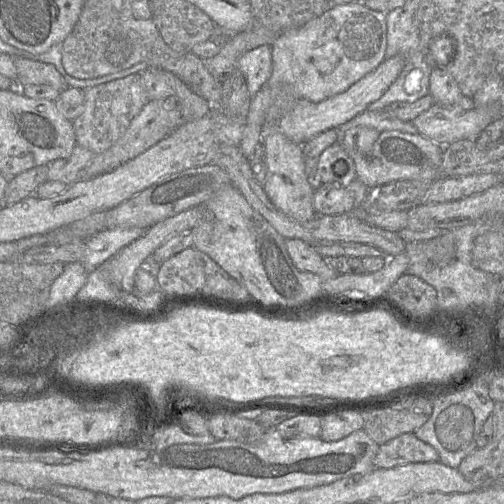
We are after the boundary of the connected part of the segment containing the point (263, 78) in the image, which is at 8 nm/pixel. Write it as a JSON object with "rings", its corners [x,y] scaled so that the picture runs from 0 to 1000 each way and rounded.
{"rings":[[[526,87],[488,101],[474,113],[470,129],[500,196],[538,151],[538,89]]]}

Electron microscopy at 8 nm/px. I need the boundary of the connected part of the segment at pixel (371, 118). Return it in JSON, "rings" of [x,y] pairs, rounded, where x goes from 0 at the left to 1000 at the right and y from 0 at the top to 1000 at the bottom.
{"rings":[[[726,220],[667,256],[673,264],[669,284],[677,284],[677,270],[683,260],[708,250],[738,254],[752,264],[764,260],[794,260],[810,266],[829,266],[817,242],[802,242],[786,234],[770,232],[758,220]]]}

